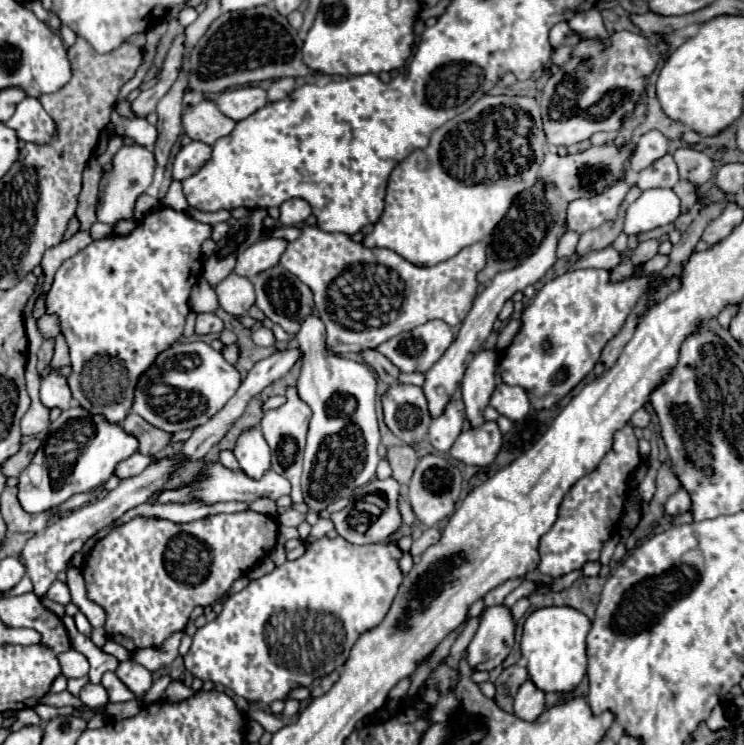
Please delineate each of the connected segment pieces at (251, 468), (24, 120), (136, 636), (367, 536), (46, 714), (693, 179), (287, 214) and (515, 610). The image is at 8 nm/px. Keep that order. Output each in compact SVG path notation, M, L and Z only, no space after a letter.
M257 430L243 432L237 440L233 454L235 454L241 470L253 480L263 478L263 474L271 468L269 446L267 446L263 434Z
M27 96L7 122L9 128L17 132L17 138L21 142L33 142L33 144L49 144L55 134L55 122L45 112L41 102L37 98Z
M257 512L217 514L189 524L173 524L169 520L133 518L117 526L109 536L99 540L89 552L81 568L87 584L87 596L103 606L107 614L107 636L121 644L125 650L135 652L141 648L161 648L163 642L179 630L185 630L191 612L197 606L215 604L227 594L233 582L245 576L261 558L265 558L277 540L277 520Z
M373 478L369 484L355 490L351 506L331 514L335 530L351 544L361 544L361 546L385 544L387 538L403 524L403 518L399 512L399 496L401 496L401 484L395 478L385 478L385 480Z
M41 704L41 706L35 706L35 712L37 712L37 714L39 714L39 718L41 718L41 720L45 720L45 722L47 722L47 720L51 720L53 716L72 714L75 710L75 708L69 706L67 706L67 708L51 708L51 706L43 706L43 704Z
M681 148L673 154L681 180L689 180L695 186L705 184L713 176L713 162L703 152L697 152L693 148Z
M291 198L291 200L285 200L281 206L281 218L279 218L279 224L283 226L295 226L295 224L301 224L309 218L311 214L311 206L301 200L301 198Z
M524 597L520 599L519 601L517 601L517 603L515 603L513 607L511 608L511 613L513 615L514 621L518 622L524 616L524 614L528 611L530 606L531 604L528 597Z

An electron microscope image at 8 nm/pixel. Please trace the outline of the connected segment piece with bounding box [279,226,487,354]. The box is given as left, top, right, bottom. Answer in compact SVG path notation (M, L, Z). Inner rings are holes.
M305 226L301 228L301 236L295 242L289 242L279 264L311 288L317 316L327 326L327 350L335 354L347 354L377 348L389 338L405 330L413 330L415 326L425 324L433 318L439 318L449 326L461 324L467 312L471 310L475 298L477 274L485 266L485 248L487 244L481 240L463 248L457 256L437 266L413 266L393 250L367 248L359 242L353 242L349 234L325 232L319 226Z

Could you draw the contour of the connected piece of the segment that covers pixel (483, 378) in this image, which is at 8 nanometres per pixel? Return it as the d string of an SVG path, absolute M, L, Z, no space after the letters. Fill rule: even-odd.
M481 350L467 366L467 372L461 380L463 404L471 428L477 428L485 422L483 410L489 406L491 394L495 390L495 368L497 368L497 354Z

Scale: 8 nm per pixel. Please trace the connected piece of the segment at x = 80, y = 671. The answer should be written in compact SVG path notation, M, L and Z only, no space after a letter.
M67 650L67 652L61 652L57 656L59 664L61 664L61 674L67 676L67 678L81 678L81 676L87 676L87 658L77 652L77 650Z

